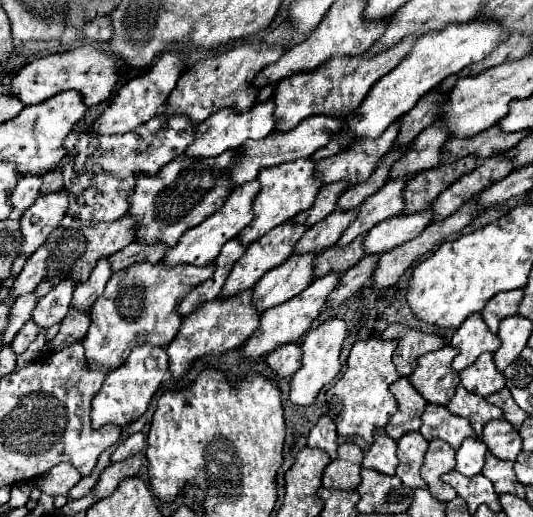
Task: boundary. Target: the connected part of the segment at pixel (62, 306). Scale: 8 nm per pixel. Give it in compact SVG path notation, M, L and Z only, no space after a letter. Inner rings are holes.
M62 281L58 283L48 295L44 295L38 305L32 311L32 321L38 323L40 329L48 329L56 323L60 323L68 309L70 309L70 299L72 299L74 283L72 281Z

